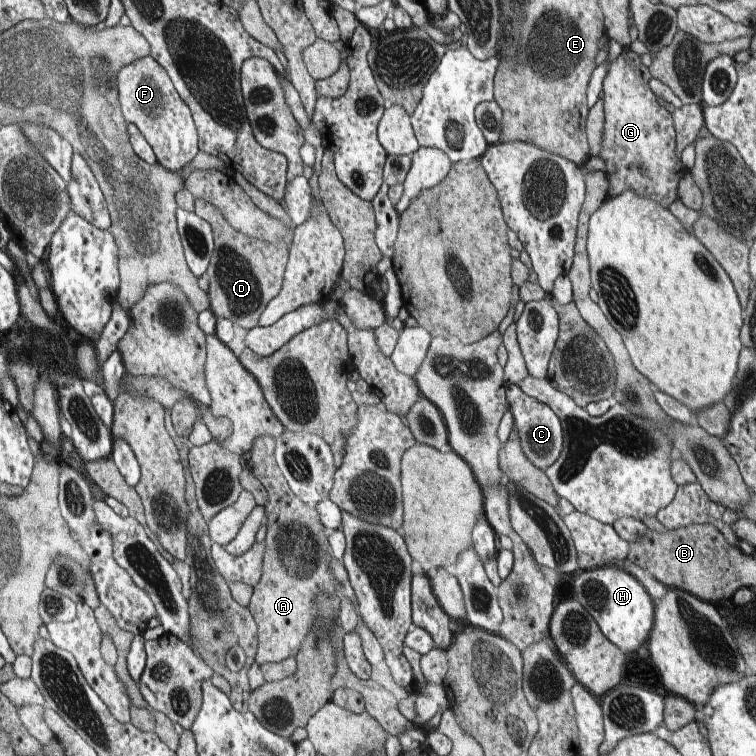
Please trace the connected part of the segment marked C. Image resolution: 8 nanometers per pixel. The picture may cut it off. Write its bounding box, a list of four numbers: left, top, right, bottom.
[507,385,564,470]

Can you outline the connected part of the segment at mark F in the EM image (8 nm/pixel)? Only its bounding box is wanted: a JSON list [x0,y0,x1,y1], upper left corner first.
[117,54,200,172]

